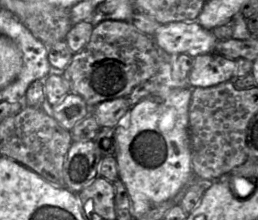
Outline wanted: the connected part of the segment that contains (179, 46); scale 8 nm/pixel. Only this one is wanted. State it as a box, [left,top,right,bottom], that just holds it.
[153,20,218,57]

